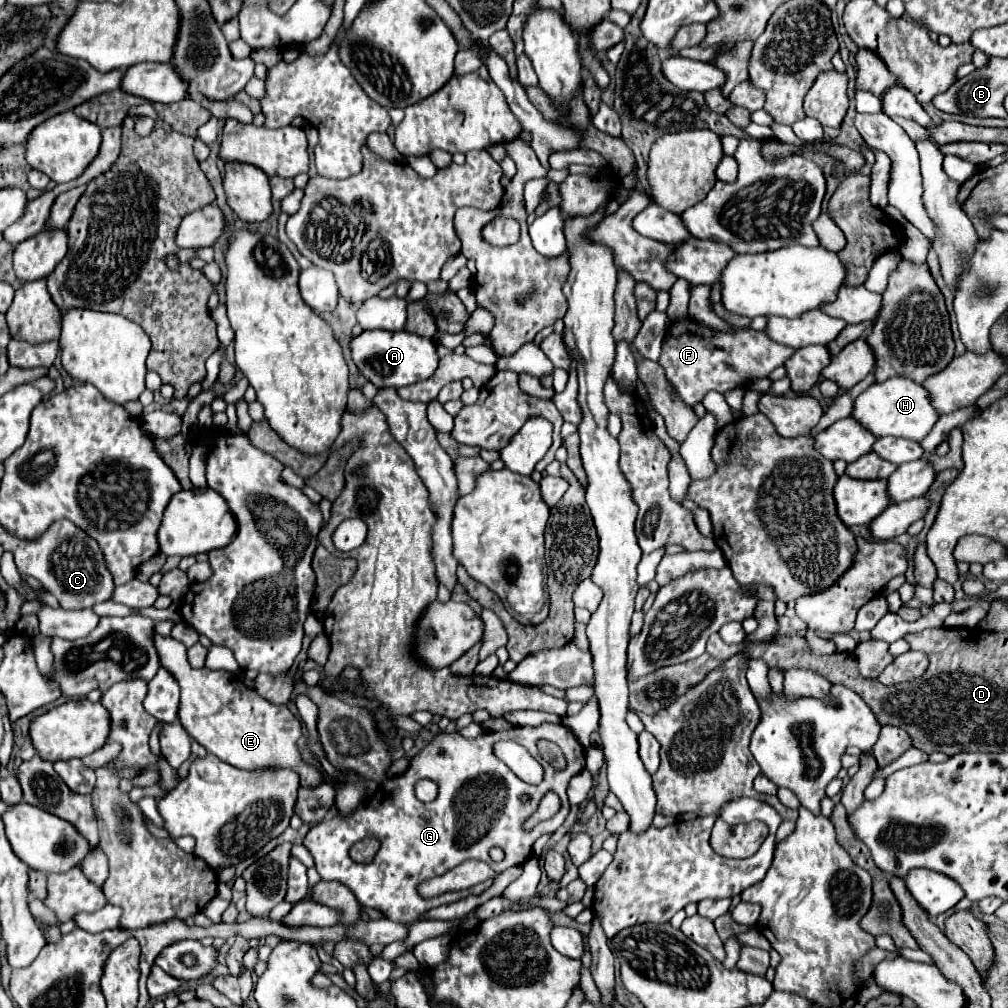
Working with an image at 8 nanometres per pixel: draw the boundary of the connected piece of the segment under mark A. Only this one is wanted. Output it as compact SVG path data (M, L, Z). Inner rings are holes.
M363 331L351 343L351 355L357 369L369 377L375 387L405 387L429 379L439 365L433 339L413 335L409 331Z

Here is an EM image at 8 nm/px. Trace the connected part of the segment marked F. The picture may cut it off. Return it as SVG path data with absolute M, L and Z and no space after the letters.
M683 319L669 325L657 363L665 369L665 377L677 399L693 407L695 403L701 403L709 391L723 395L735 387L747 387L755 379L767 377L775 367L783 365L791 353L793 349L771 341L765 331L741 327L717 331L693 319Z

